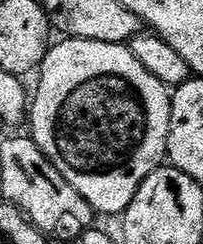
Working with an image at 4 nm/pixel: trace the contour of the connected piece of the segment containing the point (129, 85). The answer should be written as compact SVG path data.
M69 38L69 39L62 39L59 40L60 43L58 46L56 44L47 52L47 55L40 64L40 74L42 73L42 78L38 81L38 94L33 94L32 97L32 106L29 108L28 111L28 128L30 127L32 134L32 140L38 145L40 151L44 156L48 158L56 167L57 171L60 171L60 175L64 177L75 188L75 191L79 193L80 196L84 198L92 207L93 210L98 211L102 209L106 209L111 205L114 209L119 209L119 211L125 211L129 208L130 204L133 203L134 196L137 195L138 188L144 183L146 179L148 179L151 172L155 169L159 168L163 164L164 158L167 156L168 153L168 146L170 143L170 114L172 112L172 105L170 106L170 95L172 95L171 90L167 88L167 86L160 81L156 77L156 75L152 75L152 72L148 71L148 68L144 67L142 63L140 63L140 59L136 57L133 53L131 46L129 44L116 44L112 42L94 42L92 39L80 39L80 38Z

